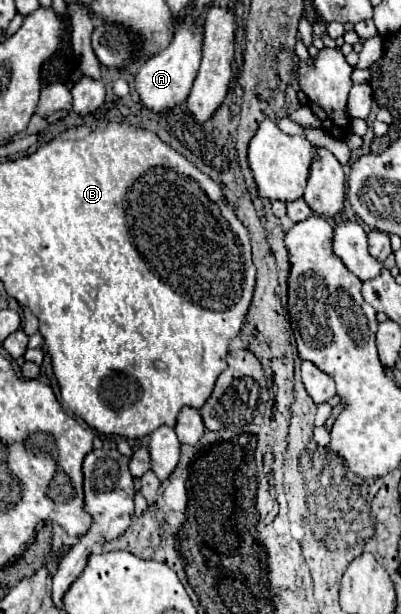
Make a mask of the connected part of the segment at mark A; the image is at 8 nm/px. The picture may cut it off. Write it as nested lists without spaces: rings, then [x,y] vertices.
[[[186,18],[182,28],[176,32],[174,40],[170,42],[170,46],[140,66],[134,84],[136,84],[136,92],[140,94],[140,102],[150,112],[162,114],[166,110],[172,110],[174,106],[180,106],[188,98],[192,90],[192,82],[196,78],[196,70],[200,68],[200,42],[202,42],[202,32],[198,32],[192,18]]]

